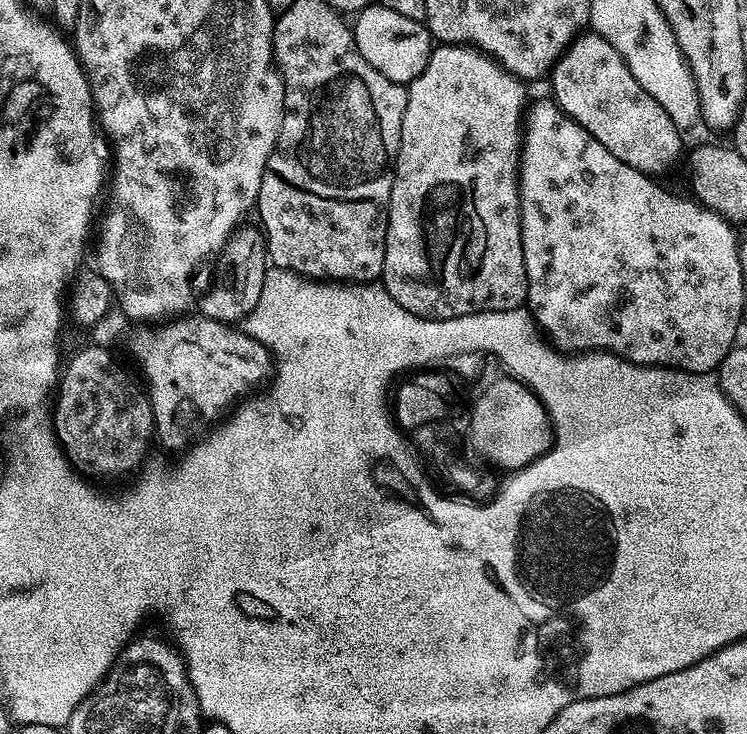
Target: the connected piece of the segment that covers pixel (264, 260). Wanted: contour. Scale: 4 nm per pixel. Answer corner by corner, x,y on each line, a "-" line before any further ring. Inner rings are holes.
256,226
244,227
237,227
215,257
216,277
212,280
212,289
200,300
199,311
203,315
229,326
243,321
254,310
254,306
258,306
264,278
270,271
268,241
264,239
263,231

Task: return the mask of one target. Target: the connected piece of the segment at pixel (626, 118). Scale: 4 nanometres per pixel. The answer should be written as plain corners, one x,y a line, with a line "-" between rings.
581,34
573,40
571,46
560,56
556,65
552,67
550,81
552,80
552,92
556,105
567,116
574,118
591,136
598,138
614,158
634,166
636,172
657,174
664,172
680,156
681,129
670,122
670,114
638,86
634,74
626,66
626,62
616,50
604,38
595,34

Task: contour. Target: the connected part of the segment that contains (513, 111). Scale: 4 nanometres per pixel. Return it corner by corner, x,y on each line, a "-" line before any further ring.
440,44
433,47
426,70
418,74
407,85
408,101
406,114
402,114
402,134
400,149
392,174
392,189
388,199
388,229
386,230
386,258
382,283
384,289
406,310
416,316
426,316
430,320
449,320
459,316
469,316
479,312
505,312
524,308
528,299
528,279
526,262
522,254
522,234
520,233
520,181
518,165
522,143
522,109
525,107
525,85
490,56
477,52
463,44

